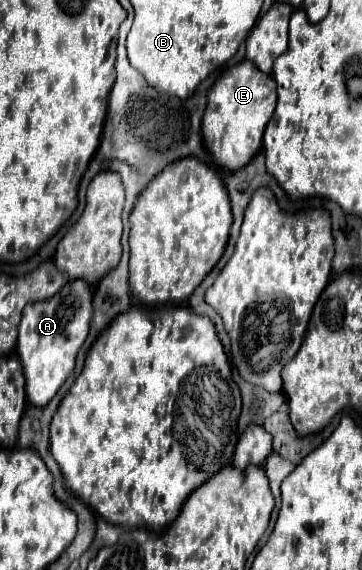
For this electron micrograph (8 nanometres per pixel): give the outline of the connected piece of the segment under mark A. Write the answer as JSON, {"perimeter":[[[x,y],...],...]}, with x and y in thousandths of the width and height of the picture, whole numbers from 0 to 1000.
{"perimeter":[[[232,491],[182,498],[138,526],[72,537],[61,565],[50,568],[44,621],[66,649],[72,698],[83,709],[116,716],[155,695],[177,667],[204,649],[204,632],[243,589],[249,561],[254,561],[254,505]]]}

